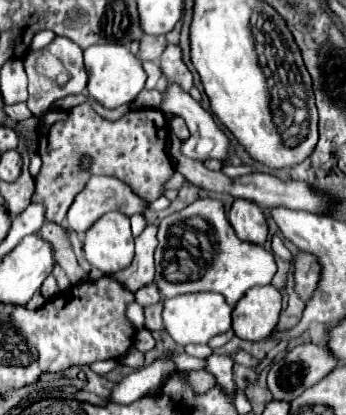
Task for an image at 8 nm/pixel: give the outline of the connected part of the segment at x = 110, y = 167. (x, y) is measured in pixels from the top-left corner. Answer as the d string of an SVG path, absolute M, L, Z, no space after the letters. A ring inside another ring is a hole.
M88 102L74 106L72 110L52 110L42 116L38 126L38 154L42 168L34 178L32 202L44 206L46 222L62 224L66 212L78 192L84 190L92 174L114 176L128 184L136 196L152 202L162 196L162 186L174 174L170 158L166 154L166 132L152 118L154 110L130 110L120 120L106 120L92 110ZM82 156L92 158L92 168L82 172L78 160Z

